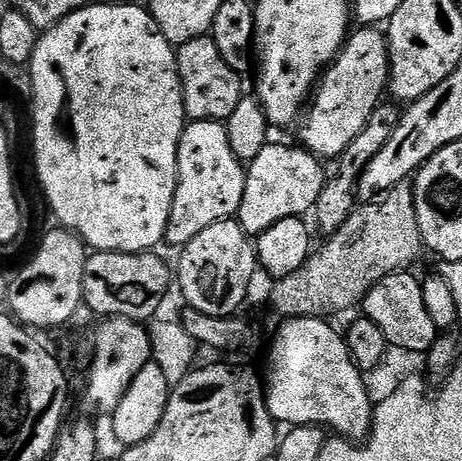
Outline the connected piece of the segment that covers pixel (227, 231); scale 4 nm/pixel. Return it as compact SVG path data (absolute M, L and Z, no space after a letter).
M237 220L212 223L212 227L200 231L181 253L178 269L176 265L176 285L182 288L185 304L196 311L204 311L204 315L235 316L250 293L256 270L255 246Z

